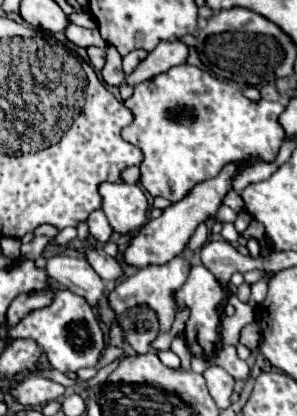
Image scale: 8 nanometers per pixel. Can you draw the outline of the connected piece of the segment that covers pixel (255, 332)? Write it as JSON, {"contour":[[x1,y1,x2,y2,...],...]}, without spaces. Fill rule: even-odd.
{"contour":[[250,322,248,326,242,328,242,332,240,332,240,342,242,342,244,346,248,346,250,350,258,346,258,342,260,342,260,328,258,328,256,322]]}

